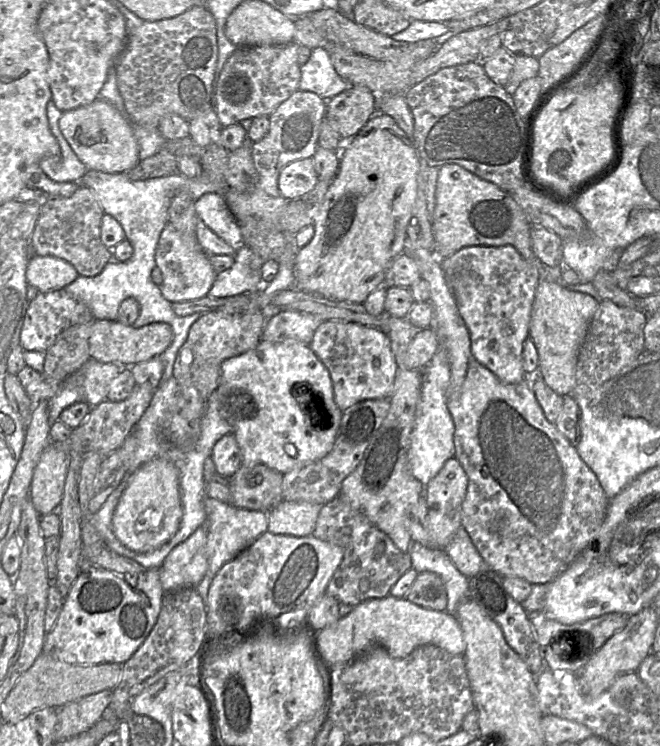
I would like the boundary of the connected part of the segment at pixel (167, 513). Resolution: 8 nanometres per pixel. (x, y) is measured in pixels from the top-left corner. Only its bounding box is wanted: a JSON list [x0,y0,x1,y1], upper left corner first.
[113,458,183,553]

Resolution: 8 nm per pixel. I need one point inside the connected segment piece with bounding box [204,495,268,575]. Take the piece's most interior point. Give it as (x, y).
(230, 530)

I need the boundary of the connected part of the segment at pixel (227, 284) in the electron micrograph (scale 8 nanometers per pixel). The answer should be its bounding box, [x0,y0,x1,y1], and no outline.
[209,245,267,297]

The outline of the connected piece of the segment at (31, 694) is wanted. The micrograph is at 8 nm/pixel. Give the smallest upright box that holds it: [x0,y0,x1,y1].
[1,652,123,724]

